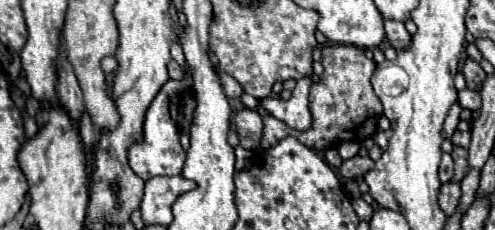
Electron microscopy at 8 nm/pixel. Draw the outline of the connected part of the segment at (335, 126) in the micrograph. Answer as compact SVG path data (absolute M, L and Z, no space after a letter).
M327 44L323 48L323 76L319 84L313 84L309 90L309 110L311 110L311 128L305 132L293 130L281 120L277 120L271 114L263 116L263 138L259 148L267 150L275 146L279 140L293 136L303 146L309 146L311 150L329 150L333 144L339 144L343 140L355 140L361 142L375 134L377 122L381 118L381 100L371 88L371 74L375 70L375 62L369 60L363 50L355 46L343 46L343 44Z

